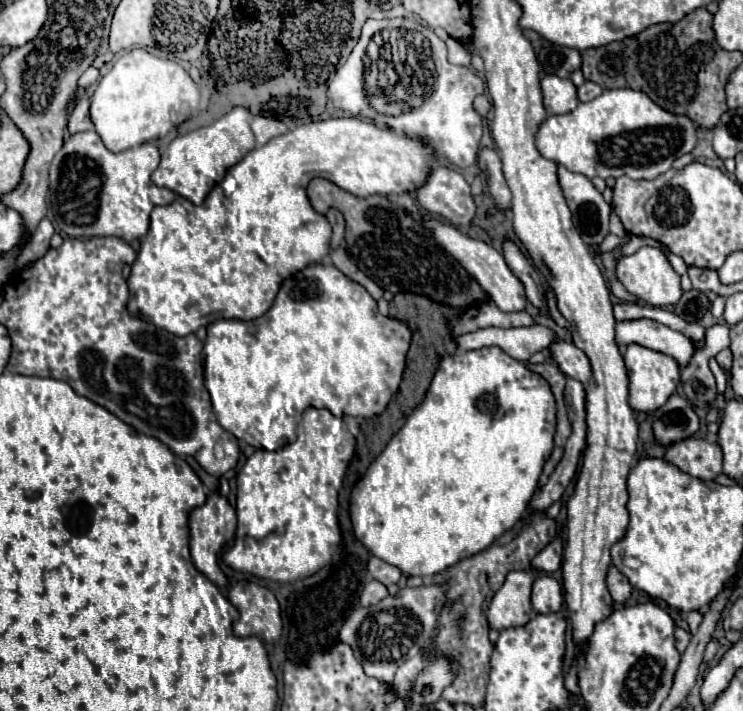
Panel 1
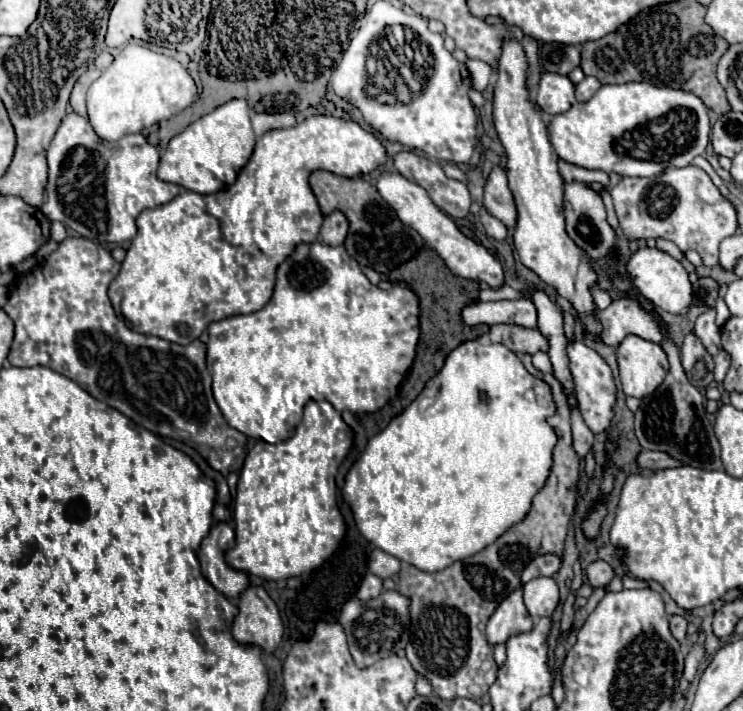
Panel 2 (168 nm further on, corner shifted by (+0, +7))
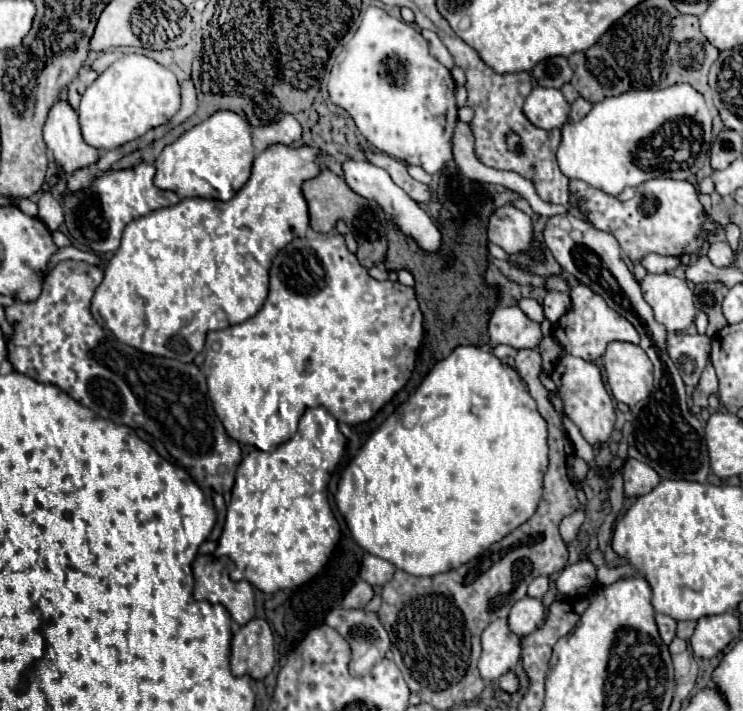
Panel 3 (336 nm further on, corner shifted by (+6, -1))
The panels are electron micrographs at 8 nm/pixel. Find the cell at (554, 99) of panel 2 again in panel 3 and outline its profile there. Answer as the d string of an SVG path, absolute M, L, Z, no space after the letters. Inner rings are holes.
M536 86L524 102L524 116L528 116L528 120L542 130L562 128L568 122L568 112L570 104L556 88Z

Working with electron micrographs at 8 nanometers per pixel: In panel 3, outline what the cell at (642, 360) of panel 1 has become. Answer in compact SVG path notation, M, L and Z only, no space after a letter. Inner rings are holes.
M610 342L604 356L606 380L612 396L628 406L638 404L652 390L652 362L646 352L630 342Z

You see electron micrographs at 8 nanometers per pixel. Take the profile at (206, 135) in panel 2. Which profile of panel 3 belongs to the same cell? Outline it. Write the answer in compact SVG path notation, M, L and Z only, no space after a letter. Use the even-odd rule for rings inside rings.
M220 110L208 120L184 132L176 142L168 144L156 160L154 184L160 190L172 190L180 198L214 198L230 200L250 178L254 162L254 146L250 124L236 112Z

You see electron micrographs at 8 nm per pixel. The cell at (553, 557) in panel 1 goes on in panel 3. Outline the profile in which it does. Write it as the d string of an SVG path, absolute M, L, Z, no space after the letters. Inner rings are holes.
M540 576L540 578L536 578L536 580L532 580L532 584L528 586L528 596L532 596L532 598L542 598L544 594L546 594L546 590L548 590L548 578L546 576Z

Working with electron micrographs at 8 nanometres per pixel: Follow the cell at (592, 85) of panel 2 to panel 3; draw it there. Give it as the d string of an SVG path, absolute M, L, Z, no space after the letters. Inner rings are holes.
M578 98L578 100L572 104L572 108L570 108L570 120L572 120L572 122L582 120L582 118L590 112L590 108L592 108L592 104L588 104L584 98Z

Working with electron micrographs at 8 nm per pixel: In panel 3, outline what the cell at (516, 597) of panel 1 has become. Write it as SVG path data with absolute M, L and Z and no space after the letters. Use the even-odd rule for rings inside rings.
M494 620L484 632L482 632L482 656L478 662L480 676L486 684L498 684L500 676L508 674L520 660L520 638L510 632L506 620Z

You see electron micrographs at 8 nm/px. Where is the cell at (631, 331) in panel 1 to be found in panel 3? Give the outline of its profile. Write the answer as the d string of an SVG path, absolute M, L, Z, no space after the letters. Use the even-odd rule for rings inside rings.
M578 284L570 290L570 300L572 300L572 310L568 308L560 320L556 322L556 326L552 324L552 336L554 340L564 348L566 354L584 358L594 362L596 358L600 358L608 346L608 342L614 340L622 340L622 342L632 342L638 344L640 336L636 332L636 328L618 312L614 312L600 294L592 292L588 286Z

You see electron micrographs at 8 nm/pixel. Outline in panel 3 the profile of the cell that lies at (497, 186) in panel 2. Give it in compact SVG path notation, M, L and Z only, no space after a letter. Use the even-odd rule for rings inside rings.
M516 206L496 208L488 224L488 238L492 244L504 248L508 254L530 254L536 262L544 262L542 244L536 240L530 216Z

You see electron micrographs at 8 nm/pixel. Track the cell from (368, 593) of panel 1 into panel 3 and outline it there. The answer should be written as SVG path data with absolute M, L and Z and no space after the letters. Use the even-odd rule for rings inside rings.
M358 580L358 582L346 592L346 596L344 596L344 600L342 600L342 606L344 606L344 608L364 608L364 606L370 602L372 596L374 596L372 586L366 584L364 580Z

